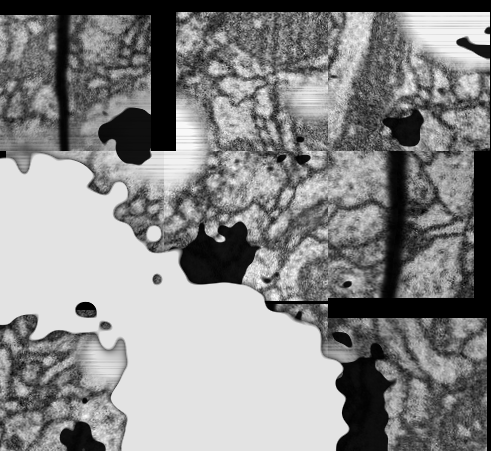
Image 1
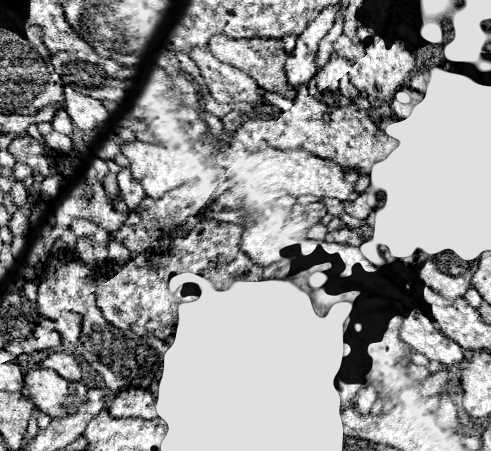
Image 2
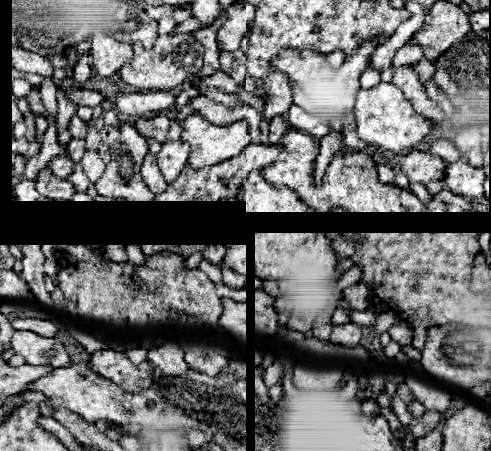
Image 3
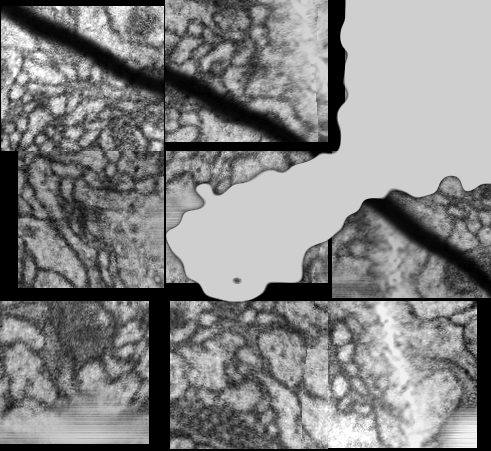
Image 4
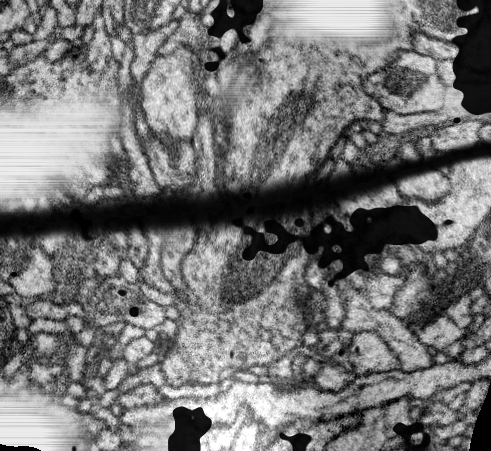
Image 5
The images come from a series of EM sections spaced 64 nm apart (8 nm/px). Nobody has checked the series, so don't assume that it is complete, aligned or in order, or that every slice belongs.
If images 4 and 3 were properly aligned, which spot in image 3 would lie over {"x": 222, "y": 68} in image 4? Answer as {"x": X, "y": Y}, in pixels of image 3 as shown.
{"x": 241, "y": 19}

